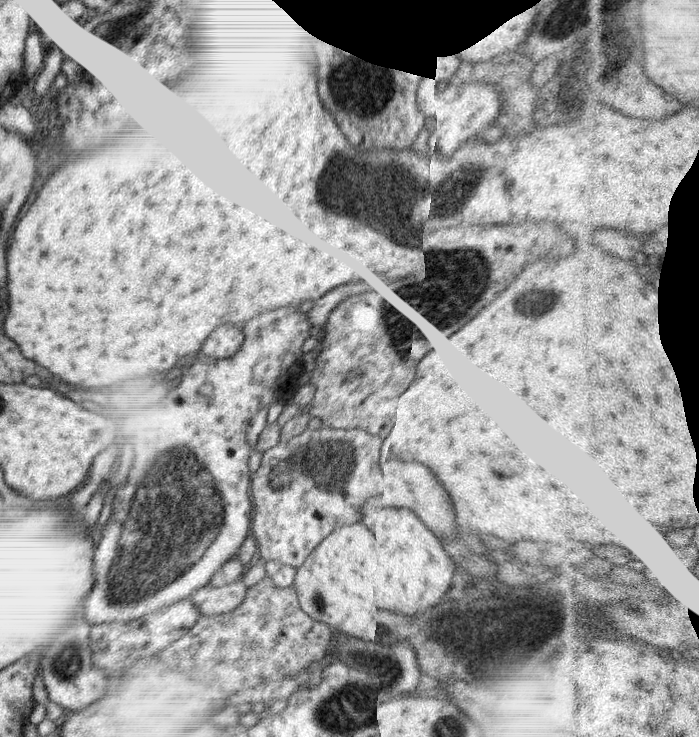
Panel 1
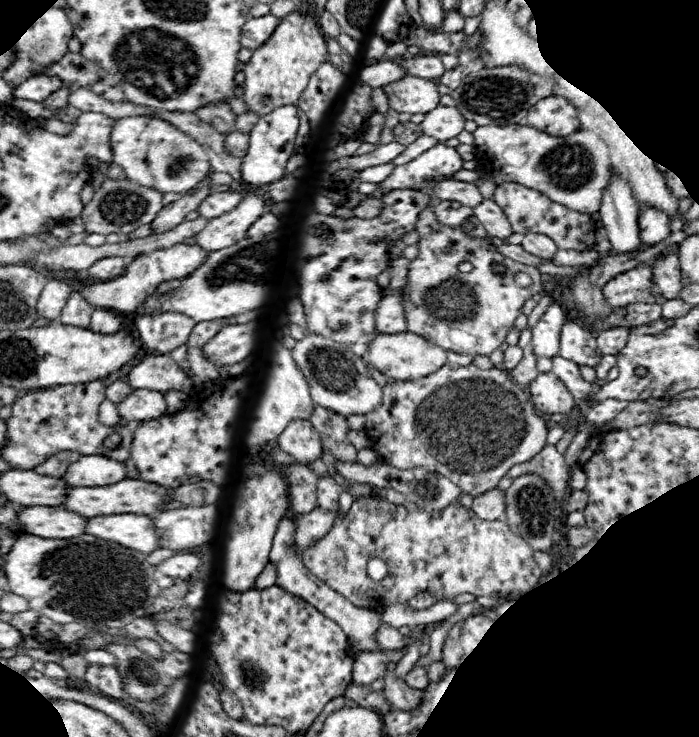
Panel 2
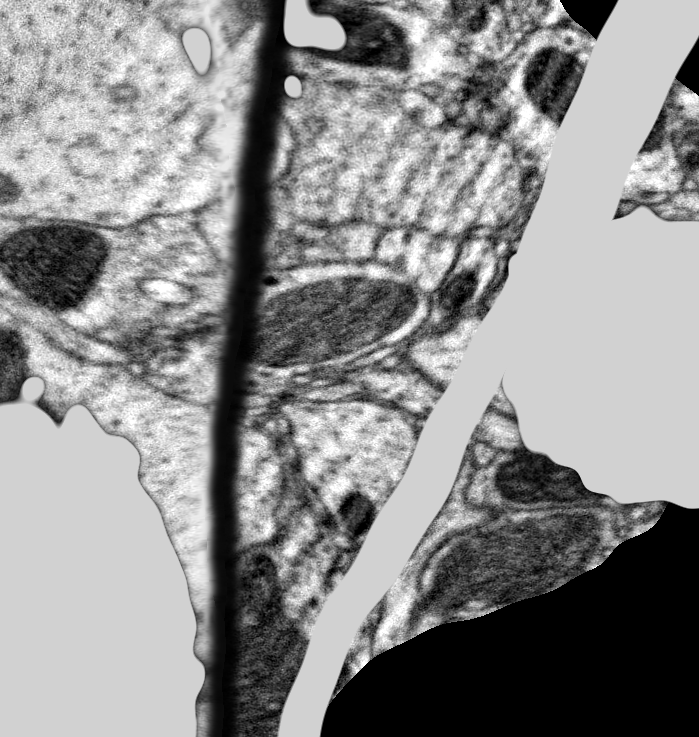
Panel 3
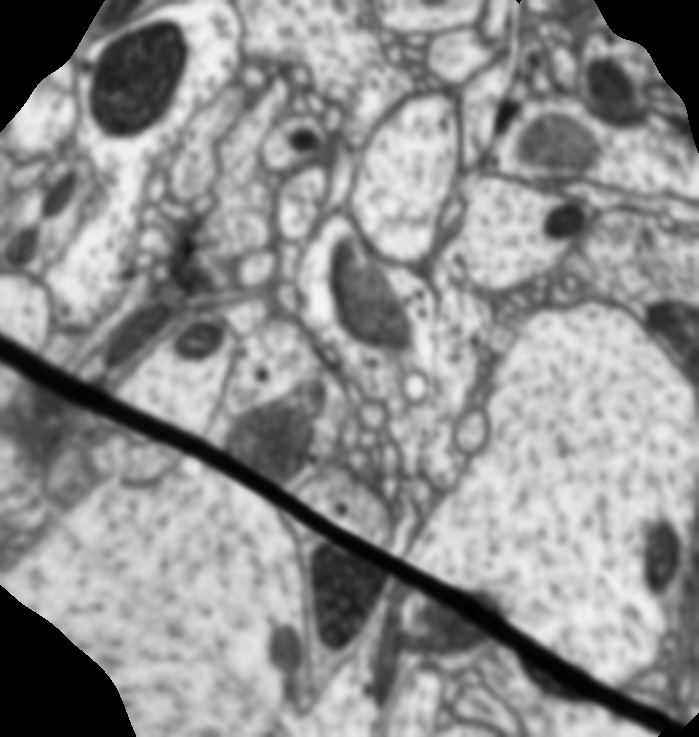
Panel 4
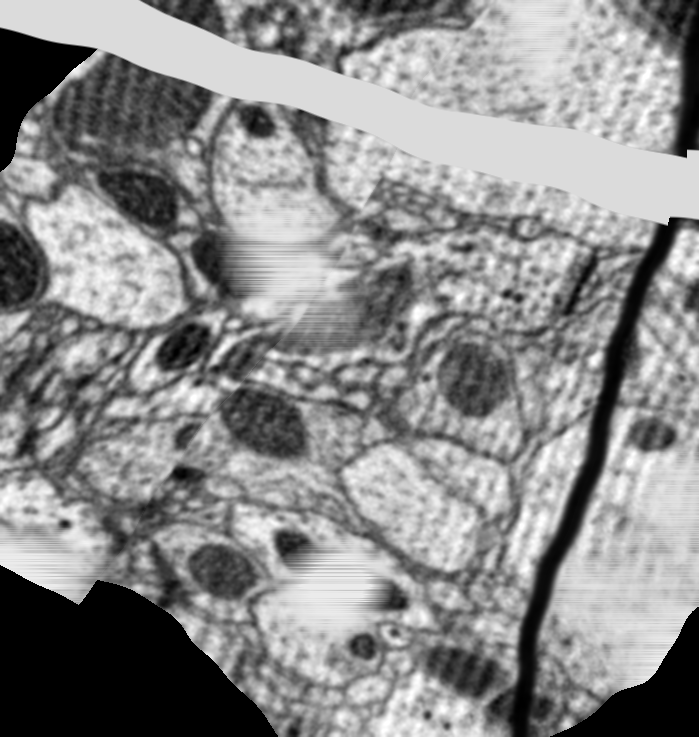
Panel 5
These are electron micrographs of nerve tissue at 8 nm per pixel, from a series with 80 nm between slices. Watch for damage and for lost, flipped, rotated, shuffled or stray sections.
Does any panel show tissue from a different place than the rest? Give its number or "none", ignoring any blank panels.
2

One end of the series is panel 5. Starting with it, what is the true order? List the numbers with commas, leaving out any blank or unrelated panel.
5, 3, 1, 4

